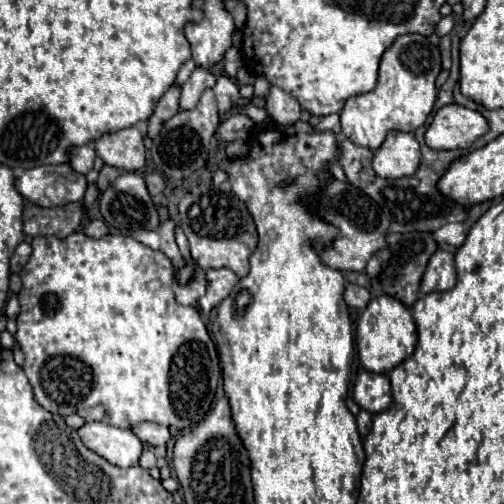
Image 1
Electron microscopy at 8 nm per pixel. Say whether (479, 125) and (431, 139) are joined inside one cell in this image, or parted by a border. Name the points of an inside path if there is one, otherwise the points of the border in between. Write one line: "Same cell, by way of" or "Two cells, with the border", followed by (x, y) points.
Same cell, by way of (469, 134)

